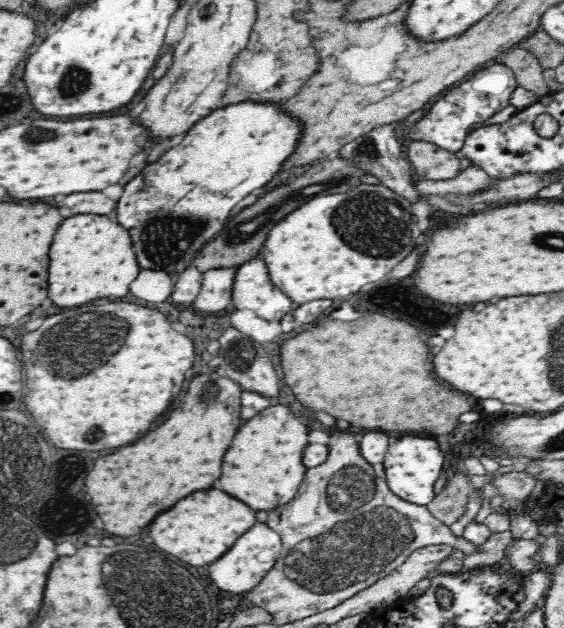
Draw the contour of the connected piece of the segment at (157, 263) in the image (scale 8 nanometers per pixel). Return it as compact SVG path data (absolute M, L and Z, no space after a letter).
M254 100L221 106L198 120L175 141L180 144L176 144L160 160L144 168L130 184L126 184L124 194L118 200L118 222L132 236L140 268L166 270L170 274L181 273L208 240L224 228L232 208L252 190L274 180L284 160L294 152L300 134L300 122L294 116L282 112L278 104L260 104Z

